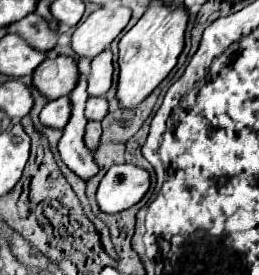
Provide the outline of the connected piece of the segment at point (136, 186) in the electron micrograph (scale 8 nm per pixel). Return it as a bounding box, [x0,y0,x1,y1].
[97,164,149,214]

